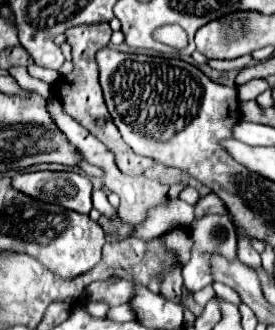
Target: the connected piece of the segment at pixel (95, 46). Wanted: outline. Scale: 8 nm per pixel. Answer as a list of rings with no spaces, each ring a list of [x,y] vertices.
[[[101,22],[101,24],[81,24],[81,26],[73,26],[69,30],[65,30],[65,38],[67,42],[71,44],[73,48],[73,72],[67,74],[67,76],[61,76],[55,84],[53,84],[53,94],[63,102],[63,108],[65,112],[75,118],[79,124],[83,124],[93,136],[97,136],[101,142],[105,142],[105,146],[109,150],[113,150],[115,154],[115,162],[119,166],[119,170],[123,174],[143,174],[147,168],[153,166],[153,160],[145,158],[145,156],[139,156],[135,154],[125,142],[123,138],[119,136],[109,112],[107,112],[107,106],[105,106],[105,100],[103,100],[103,94],[101,94],[101,86],[99,86],[99,76],[97,76],[97,62],[95,62],[95,54],[97,50],[105,48],[109,44],[109,38],[111,38],[111,28],[107,22]]]

